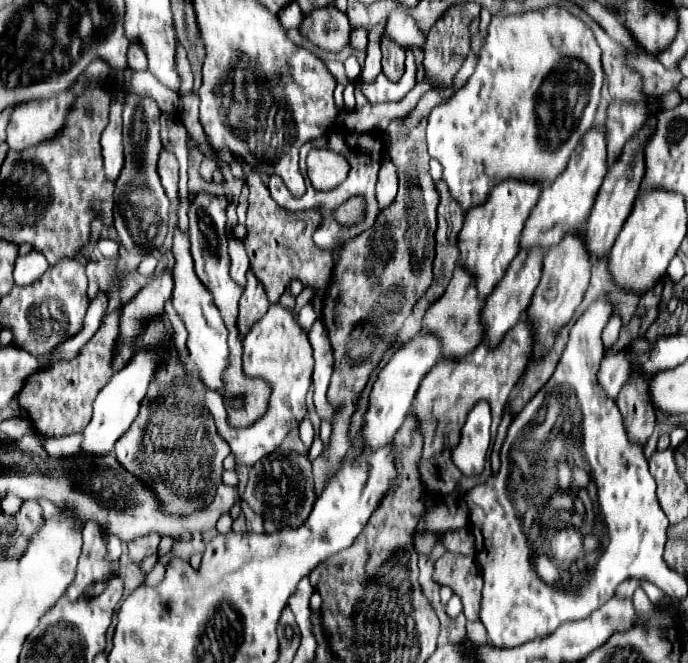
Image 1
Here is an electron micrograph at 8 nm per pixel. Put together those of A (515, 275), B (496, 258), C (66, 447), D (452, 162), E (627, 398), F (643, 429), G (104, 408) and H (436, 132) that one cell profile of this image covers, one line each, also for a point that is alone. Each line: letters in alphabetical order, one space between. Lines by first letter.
A
B
C
D H
E F
G

